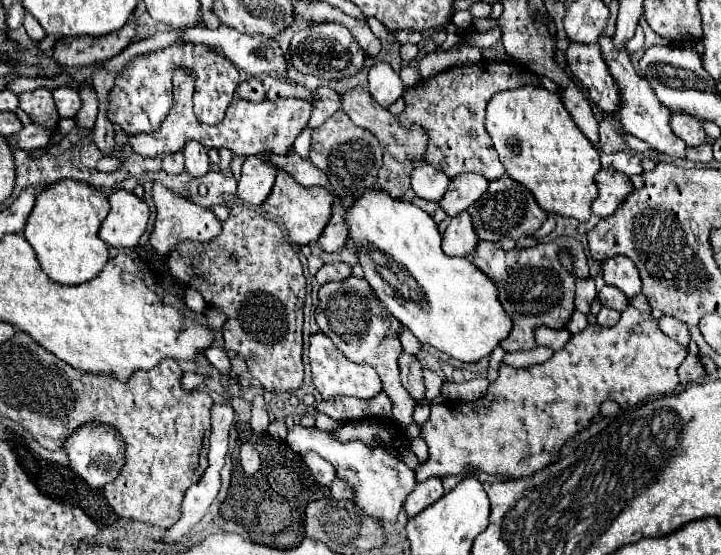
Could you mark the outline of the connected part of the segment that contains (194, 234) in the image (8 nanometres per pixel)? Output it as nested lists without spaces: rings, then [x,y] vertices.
[[[153,183],[153,203],[157,209],[157,217],[155,217],[155,227],[149,237],[149,243],[159,255],[167,255],[183,239],[211,241],[221,233],[221,221],[211,213],[211,209],[203,209],[203,207],[197,207],[195,203],[187,203],[185,197],[167,189],[161,183]]]

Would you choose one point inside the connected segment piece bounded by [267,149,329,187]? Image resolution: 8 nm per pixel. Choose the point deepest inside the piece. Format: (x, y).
(301, 169)

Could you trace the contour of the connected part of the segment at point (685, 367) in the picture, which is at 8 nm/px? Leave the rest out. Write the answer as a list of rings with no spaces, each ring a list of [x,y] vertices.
[[[689,355],[689,357],[681,363],[681,367],[677,369],[677,375],[679,375],[681,385],[699,381],[699,379],[703,377],[703,373],[705,373],[705,371],[703,371],[703,365],[701,365],[701,361],[699,361],[697,355]]]

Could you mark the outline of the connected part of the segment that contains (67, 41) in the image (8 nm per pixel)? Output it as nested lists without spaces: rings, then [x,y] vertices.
[[[127,23],[117,33],[105,37],[61,37],[53,47],[53,59],[65,67],[103,63],[119,55],[135,39],[135,23]]]

